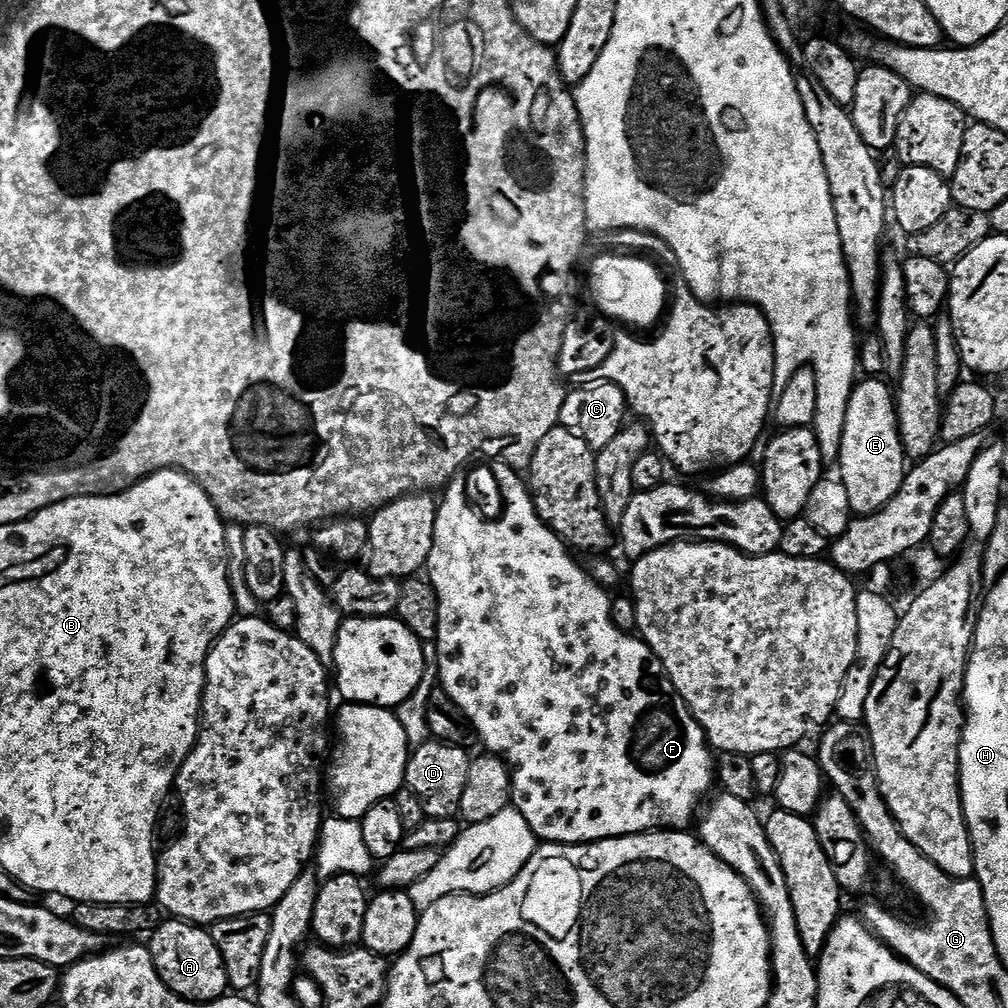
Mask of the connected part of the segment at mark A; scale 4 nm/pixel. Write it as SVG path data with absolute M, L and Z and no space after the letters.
M175 918L165 919L152 936L150 951L162 982L175 996L207 1006L211 1000L218 1000L229 991L222 954L207 927Z

